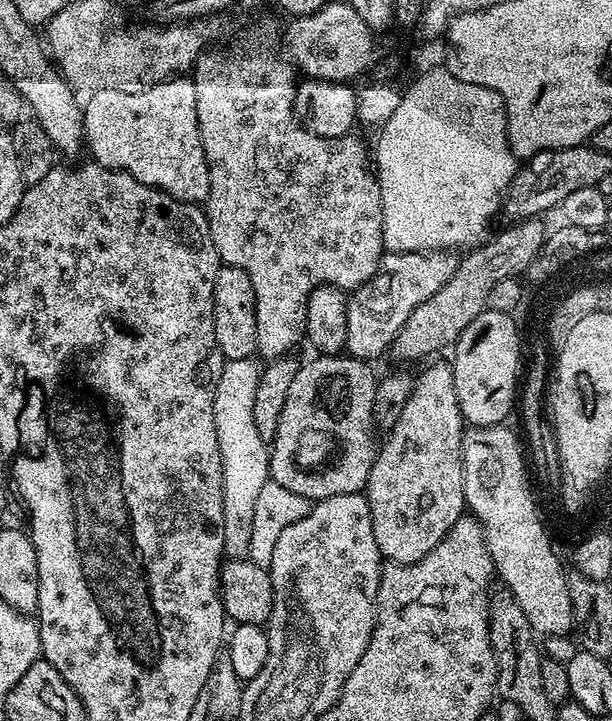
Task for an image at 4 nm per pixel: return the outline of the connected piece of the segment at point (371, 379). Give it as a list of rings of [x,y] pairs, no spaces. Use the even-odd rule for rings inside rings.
[[[323,354],[313,355],[313,360],[304,360],[300,365],[298,374],[294,374],[294,382],[290,382],[290,390],[286,390],[286,406],[282,406],[282,418],[278,418],[278,430],[276,436],[270,441],[270,455],[268,458],[268,470],[270,479],[278,482],[278,486],[286,486],[286,490],[294,490],[294,494],[302,494],[310,502],[334,498],[342,494],[363,493],[368,486],[370,470],[376,461],[378,453],[378,425],[374,418],[374,394],[378,387],[376,376],[372,373],[373,365],[366,360],[357,360],[355,356],[337,354],[325,356]]]

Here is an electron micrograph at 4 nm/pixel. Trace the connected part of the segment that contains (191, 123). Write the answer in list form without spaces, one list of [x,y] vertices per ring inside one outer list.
[[[181,74],[159,84],[149,84],[141,87],[139,90],[141,92],[128,92],[132,90],[124,86],[119,88],[103,88],[102,90],[91,93],[91,95],[87,97],[86,103],[83,105],[84,143],[87,151],[92,151],[91,159],[95,161],[95,163],[106,166],[107,168],[117,168],[119,172],[130,174],[138,182],[142,182],[151,188],[162,190],[166,194],[173,196],[176,200],[181,200],[187,204],[200,204],[201,202],[207,201],[208,191],[210,190],[210,170],[206,162],[206,154],[202,150],[202,138],[198,130],[198,94],[196,93],[195,79]]]

